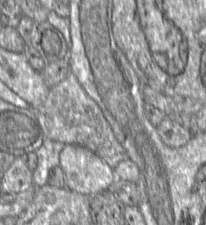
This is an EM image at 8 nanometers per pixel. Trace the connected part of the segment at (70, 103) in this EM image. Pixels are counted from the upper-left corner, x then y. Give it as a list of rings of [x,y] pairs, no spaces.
[[[69,73],[61,83],[50,88],[46,99],[39,106],[33,106],[31,109],[46,139],[85,147],[112,169],[121,161],[128,159],[100,107],[88,96],[72,73]]]

